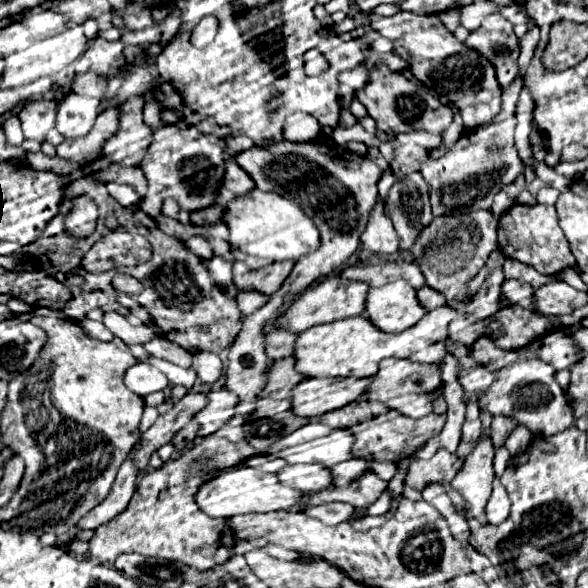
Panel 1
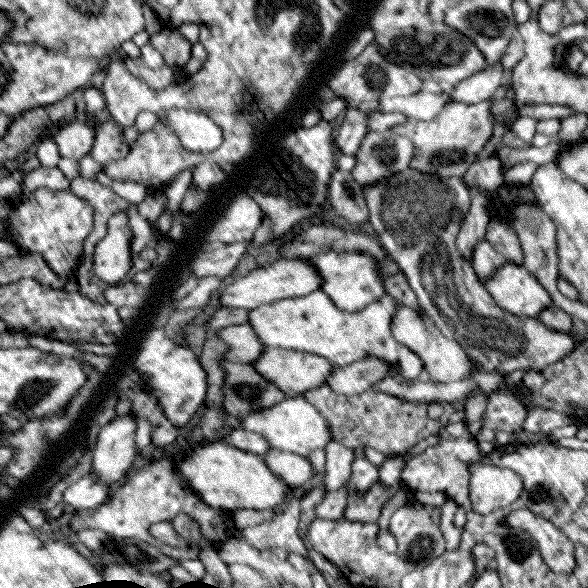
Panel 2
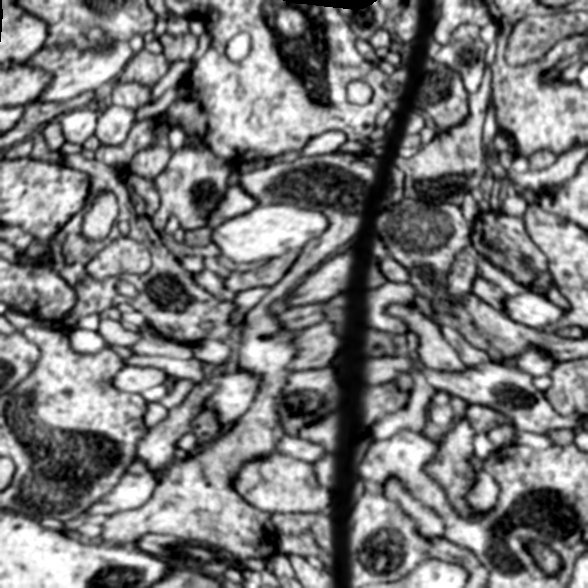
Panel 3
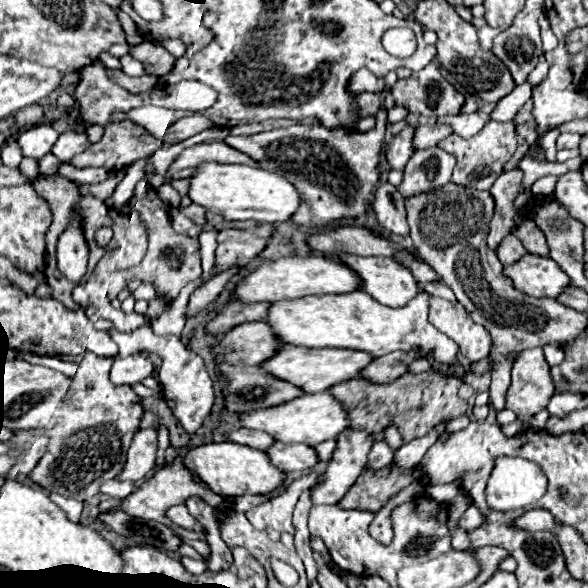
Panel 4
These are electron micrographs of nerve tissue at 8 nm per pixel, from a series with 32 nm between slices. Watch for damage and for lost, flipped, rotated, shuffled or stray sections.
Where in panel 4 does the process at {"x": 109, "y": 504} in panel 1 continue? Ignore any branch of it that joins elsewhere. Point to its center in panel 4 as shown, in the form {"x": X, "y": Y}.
{"x": 112, "y": 488}

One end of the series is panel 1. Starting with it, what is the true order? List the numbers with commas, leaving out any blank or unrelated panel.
1, 3, 2, 4

